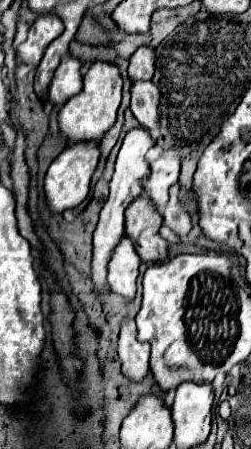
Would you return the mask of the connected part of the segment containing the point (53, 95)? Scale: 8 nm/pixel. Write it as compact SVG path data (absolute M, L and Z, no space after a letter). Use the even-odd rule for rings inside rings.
M70 53L62 57L58 69L54 71L52 83L46 91L46 97L42 99L44 105L52 105L52 107L60 107L64 105L72 95L80 93L82 89L82 75L80 75L82 63L72 57Z

